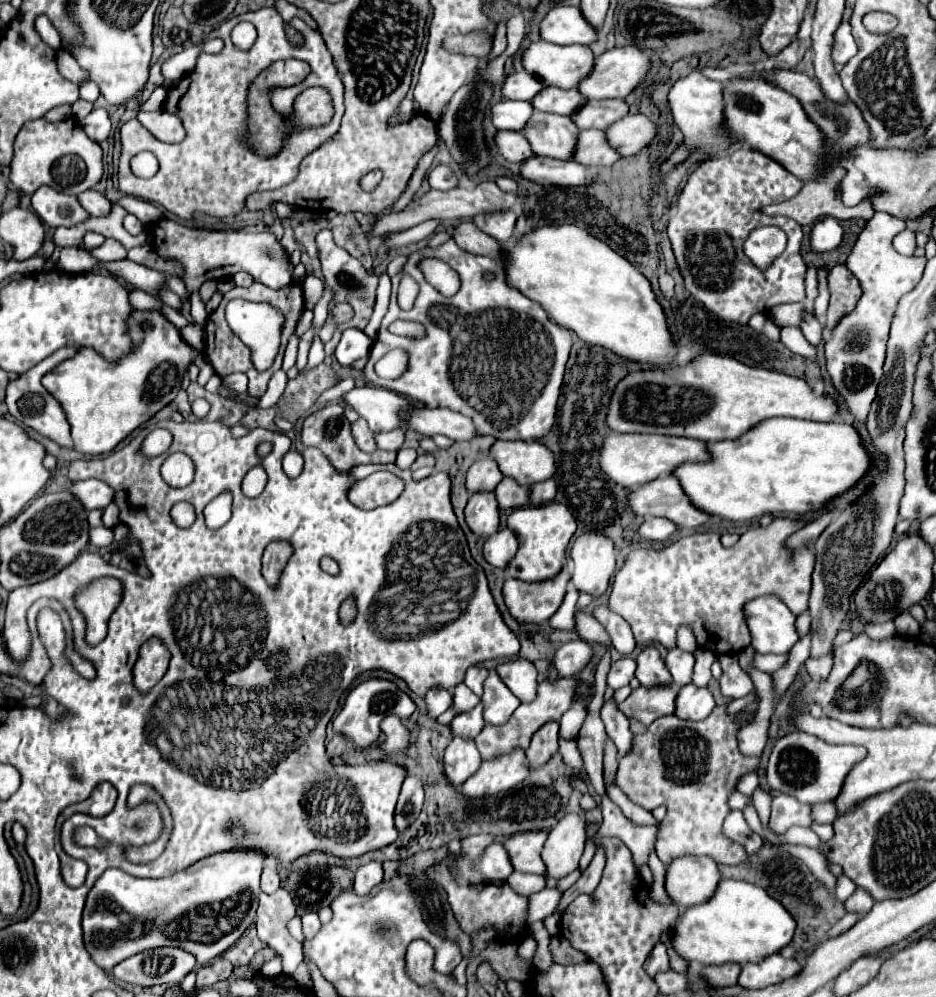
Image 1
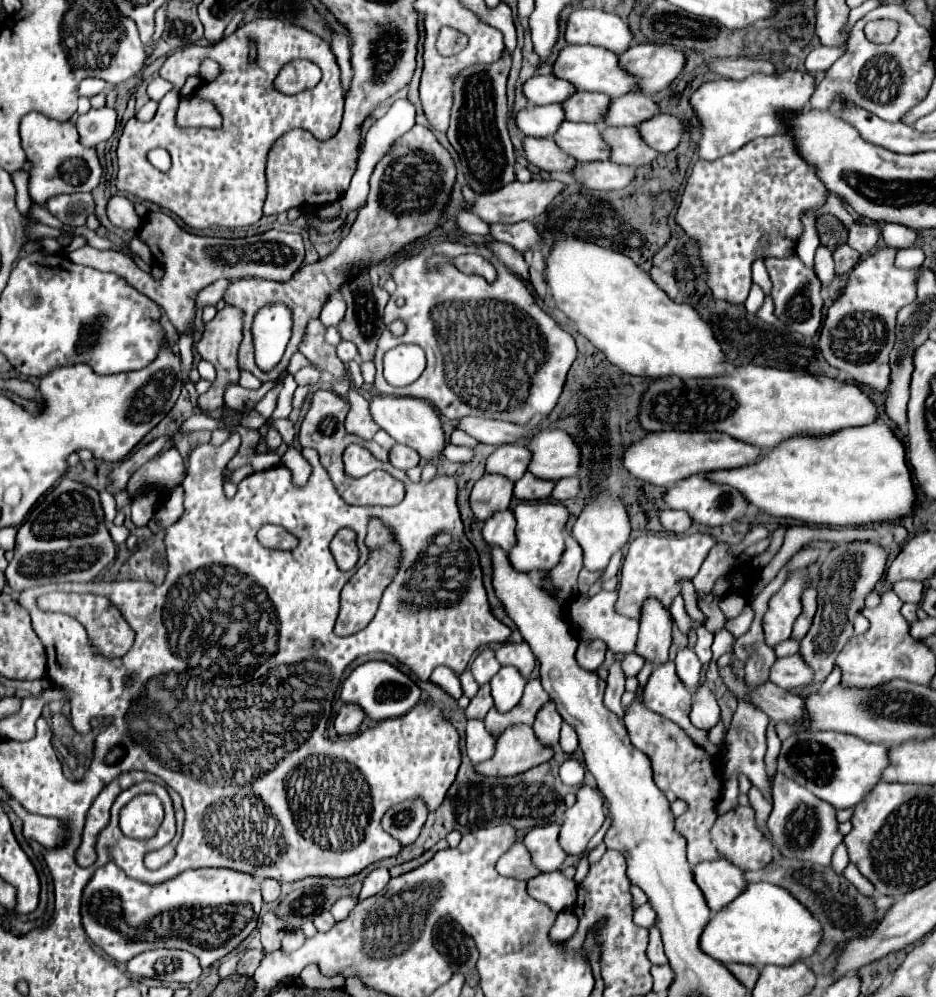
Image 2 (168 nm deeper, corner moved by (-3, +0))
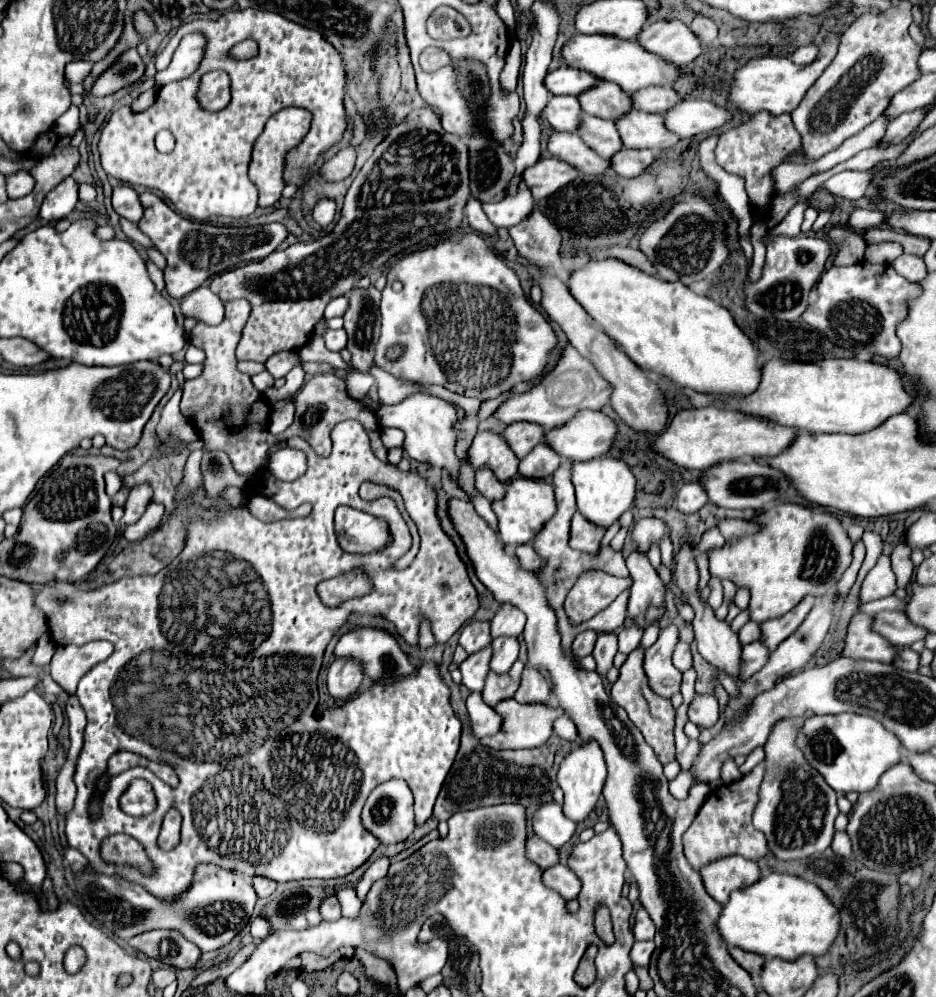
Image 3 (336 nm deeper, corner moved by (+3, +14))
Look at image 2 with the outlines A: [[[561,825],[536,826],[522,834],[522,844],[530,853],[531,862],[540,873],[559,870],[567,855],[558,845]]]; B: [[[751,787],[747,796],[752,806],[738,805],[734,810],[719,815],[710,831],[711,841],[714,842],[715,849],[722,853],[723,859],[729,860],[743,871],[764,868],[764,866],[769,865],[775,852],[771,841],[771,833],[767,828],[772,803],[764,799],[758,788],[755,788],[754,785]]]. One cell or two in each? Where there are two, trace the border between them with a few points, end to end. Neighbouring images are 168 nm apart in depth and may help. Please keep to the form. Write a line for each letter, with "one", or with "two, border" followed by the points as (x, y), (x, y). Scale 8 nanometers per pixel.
A: one
B: two, border (751, 806), (757, 829), (770, 839)

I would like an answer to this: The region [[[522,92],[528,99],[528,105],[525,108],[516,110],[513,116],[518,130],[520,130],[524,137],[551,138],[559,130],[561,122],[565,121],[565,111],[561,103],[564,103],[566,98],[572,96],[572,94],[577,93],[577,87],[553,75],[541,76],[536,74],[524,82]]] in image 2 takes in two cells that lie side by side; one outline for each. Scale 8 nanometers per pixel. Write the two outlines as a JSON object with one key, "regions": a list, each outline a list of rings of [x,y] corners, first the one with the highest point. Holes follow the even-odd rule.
{"regions":[[[[536,74],[524,82],[522,92],[529,104],[561,104],[566,98],[577,93],[577,87],[553,75]]],[[[528,103],[525,108],[516,110],[513,119],[524,137],[551,138],[565,121],[565,111],[561,104]]]]}

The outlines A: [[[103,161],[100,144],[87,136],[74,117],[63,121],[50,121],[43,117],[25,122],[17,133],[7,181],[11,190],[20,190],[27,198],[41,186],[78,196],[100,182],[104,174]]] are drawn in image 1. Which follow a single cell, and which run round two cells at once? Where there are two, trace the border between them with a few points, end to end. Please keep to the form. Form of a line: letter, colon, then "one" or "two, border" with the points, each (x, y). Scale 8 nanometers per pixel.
A: one

